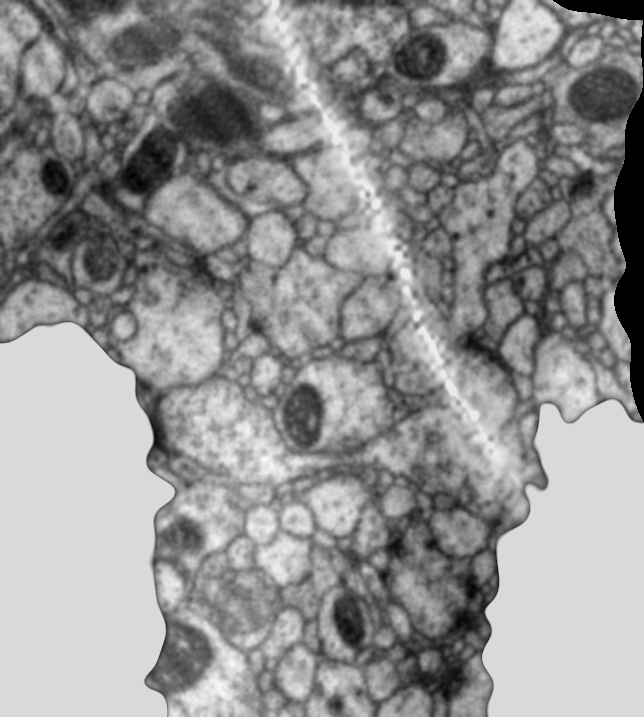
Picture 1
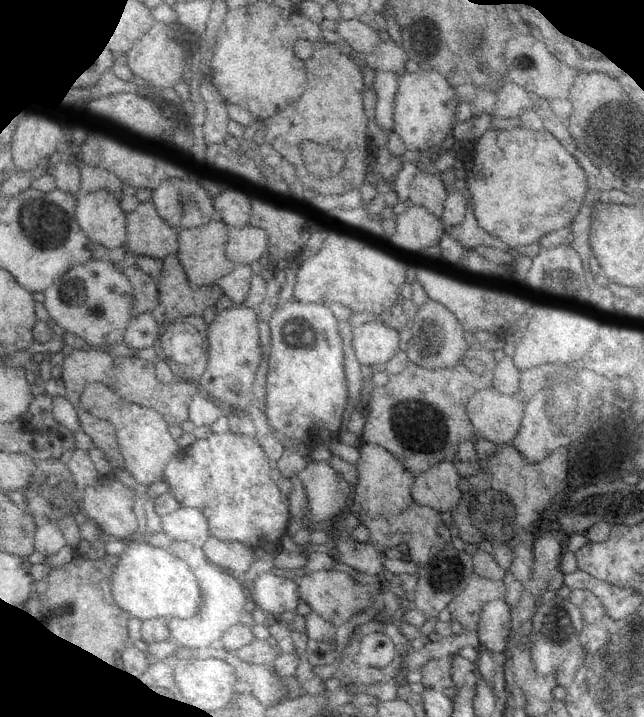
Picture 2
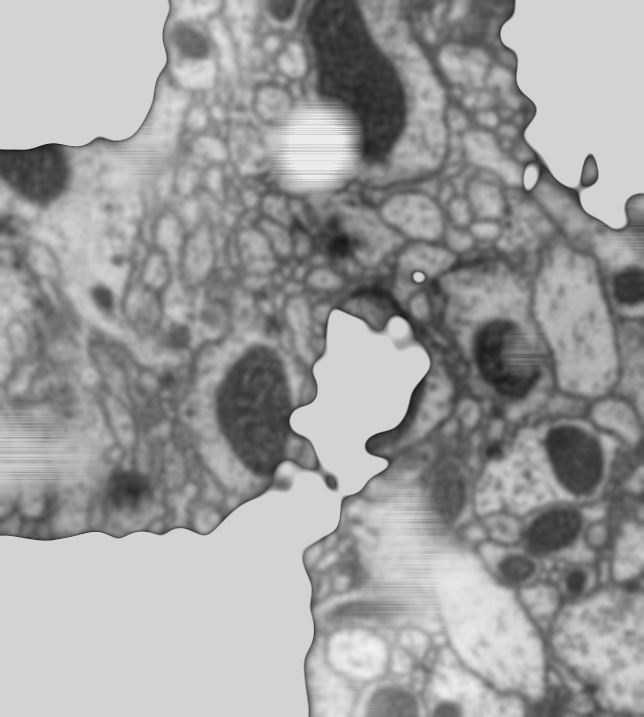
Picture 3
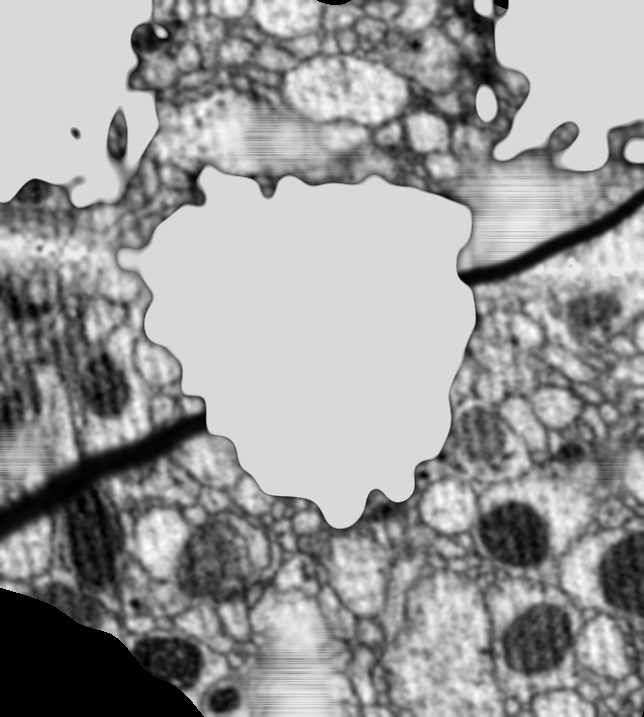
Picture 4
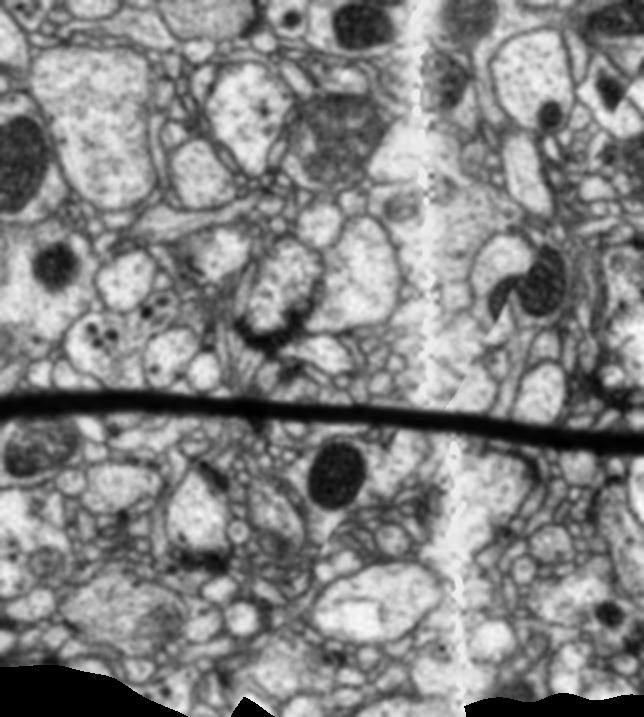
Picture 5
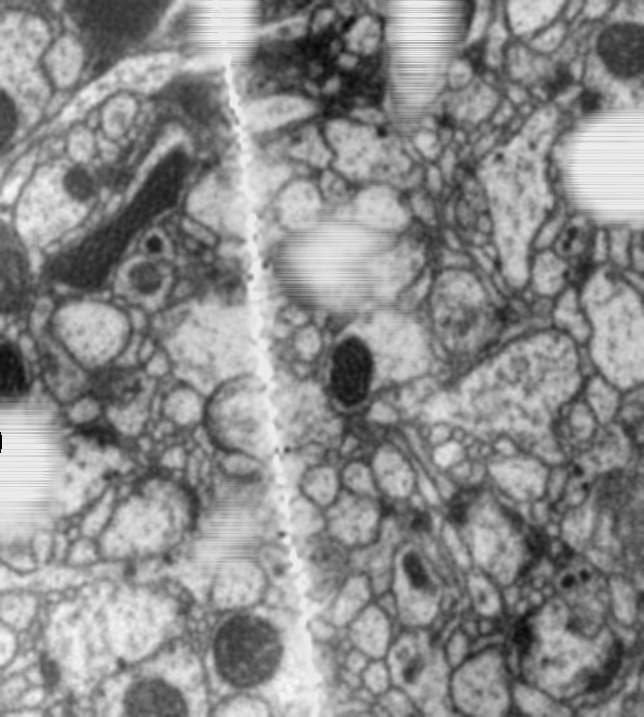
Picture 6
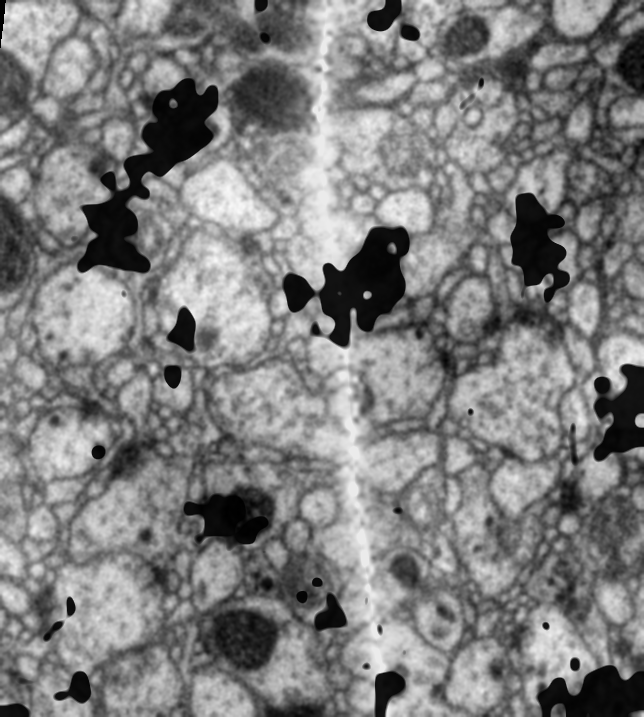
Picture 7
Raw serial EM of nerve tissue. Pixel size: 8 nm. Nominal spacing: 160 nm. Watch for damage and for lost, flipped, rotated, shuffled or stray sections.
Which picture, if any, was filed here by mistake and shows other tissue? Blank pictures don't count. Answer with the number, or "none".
3

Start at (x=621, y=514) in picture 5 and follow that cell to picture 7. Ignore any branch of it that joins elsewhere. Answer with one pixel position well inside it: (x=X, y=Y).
(x=555, y=104)

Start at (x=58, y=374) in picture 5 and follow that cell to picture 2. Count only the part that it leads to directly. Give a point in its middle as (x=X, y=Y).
(x=144, y=235)

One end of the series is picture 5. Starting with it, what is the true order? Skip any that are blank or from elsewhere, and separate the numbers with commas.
5, 4, 6, 1, 7, 2

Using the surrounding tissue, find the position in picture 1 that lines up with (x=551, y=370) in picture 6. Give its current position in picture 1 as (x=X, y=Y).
(x=488, y=412)

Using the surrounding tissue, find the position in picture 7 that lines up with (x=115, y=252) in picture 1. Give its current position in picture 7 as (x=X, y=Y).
(x=163, y=234)

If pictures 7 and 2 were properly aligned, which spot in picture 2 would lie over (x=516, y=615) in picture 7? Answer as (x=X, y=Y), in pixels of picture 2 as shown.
(x=36, y=370)

